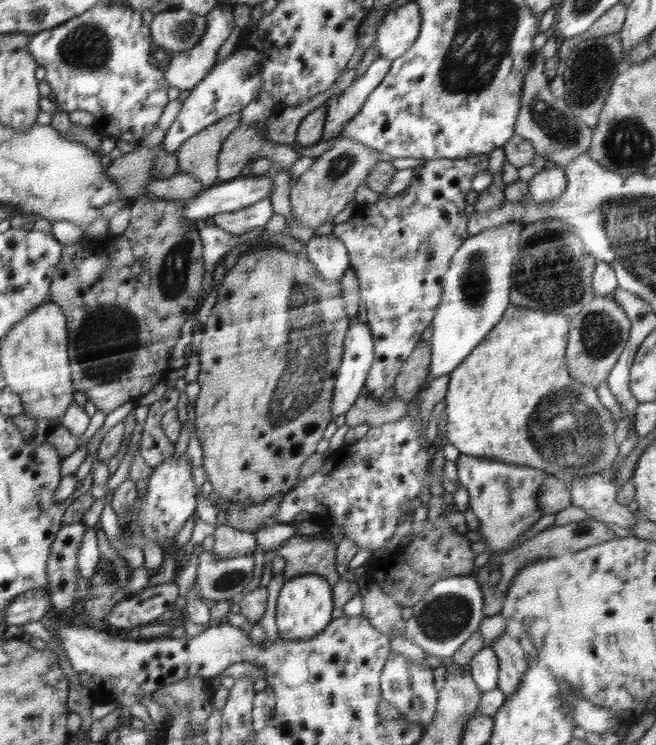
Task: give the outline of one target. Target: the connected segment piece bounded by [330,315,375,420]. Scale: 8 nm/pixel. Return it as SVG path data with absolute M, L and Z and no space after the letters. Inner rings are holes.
M363 315L349 320L343 343L343 356L332 395L332 420L350 410L360 397L366 376L374 362L374 339Z

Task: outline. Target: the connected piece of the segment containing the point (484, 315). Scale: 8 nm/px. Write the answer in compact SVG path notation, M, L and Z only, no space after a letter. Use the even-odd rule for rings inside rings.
M511 220L506 226L486 230L476 236L469 236L454 254L443 279L443 293L440 304L436 308L431 322L431 365L429 366L428 380L434 377L450 374L462 361L464 361L483 342L492 327L500 322L504 311L510 306L511 275L514 259L516 259L519 245L519 234L524 225Z

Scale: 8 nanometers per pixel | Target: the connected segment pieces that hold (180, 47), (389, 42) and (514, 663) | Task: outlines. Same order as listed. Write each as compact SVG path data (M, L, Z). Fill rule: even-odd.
M179 6L169 7L164 11L154 15L152 23L149 25L151 30L151 40L154 47L161 47L170 54L184 53L198 44L198 40L206 32L206 15L195 14Z
M416 1L390 10L376 28L374 46L379 57L389 58L390 62L401 57L420 34L421 24L420 5Z
M504 632L500 638L496 638L490 647L494 649L498 657L499 677L498 686L504 695L512 695L518 691L518 686L528 670L529 664L524 658L525 652L517 638Z

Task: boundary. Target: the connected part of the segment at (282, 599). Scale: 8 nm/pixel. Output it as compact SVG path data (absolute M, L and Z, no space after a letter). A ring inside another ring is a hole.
M304 574L285 581L277 596L275 621L279 637L284 640L310 640L324 630L334 618L332 585L318 574Z

